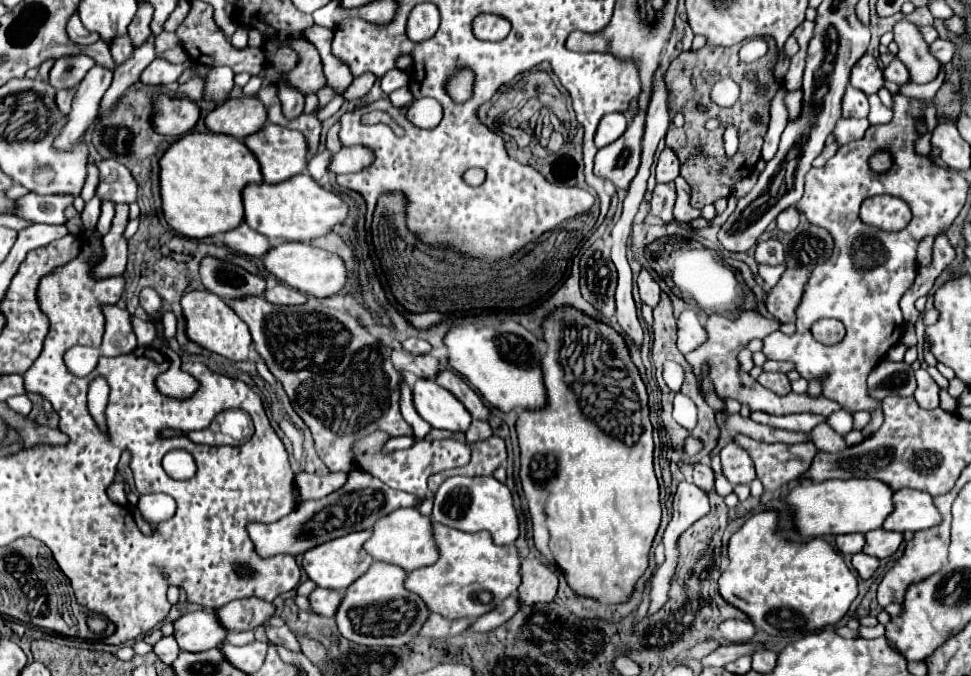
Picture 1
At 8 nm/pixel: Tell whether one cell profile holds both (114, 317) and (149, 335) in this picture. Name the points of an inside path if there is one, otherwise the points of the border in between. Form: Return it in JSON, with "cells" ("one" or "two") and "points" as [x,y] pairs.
{"cells":"two","points":[[132,316],[130,320],[132,323],[133,331],[135,332],[137,338],[138,346]]}

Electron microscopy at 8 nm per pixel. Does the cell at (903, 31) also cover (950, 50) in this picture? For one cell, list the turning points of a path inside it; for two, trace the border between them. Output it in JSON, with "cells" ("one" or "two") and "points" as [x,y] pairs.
{"cells":"two","points":[[928,44],[928,48],[931,52],[931,55],[935,59],[937,59],[937,61],[940,61],[941,64]]}

